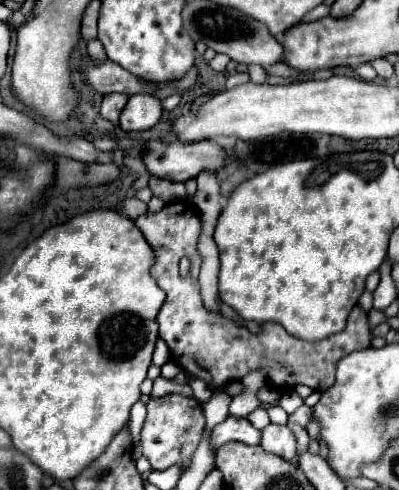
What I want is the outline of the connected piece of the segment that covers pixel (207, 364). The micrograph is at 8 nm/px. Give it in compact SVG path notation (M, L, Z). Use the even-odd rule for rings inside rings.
M173 202L165 204L165 208L157 214L143 214L135 220L137 228L143 232L145 240L149 242L155 262L151 266L151 276L157 280L157 286L163 288L167 294L159 314L159 338L163 338L171 350L171 356L177 364L183 366L185 372L193 378L205 380L209 386L219 388L219 396L211 396L211 400L203 406L207 428L213 430L221 420L229 414L229 402L231 396L223 392L223 386L235 380L241 380L251 370L263 368L267 370L267 382L279 392L289 392L297 384L305 384L317 392L325 392L335 384L335 366L337 362L347 356L349 352L369 348L371 346L371 328L367 324L367 312L363 312L359 306L355 306L349 314L347 328L343 332L337 332L335 336L327 336L319 342L305 342L295 336L289 336L281 324L265 322L261 324L261 334L251 334L247 328L237 326L233 320L225 316L215 316L213 312L207 312L201 302L199 294L199 266L201 256L197 252L197 238L201 234L201 218L197 216L195 208L185 202ZM187 256L191 260L189 276L179 276L179 260Z

